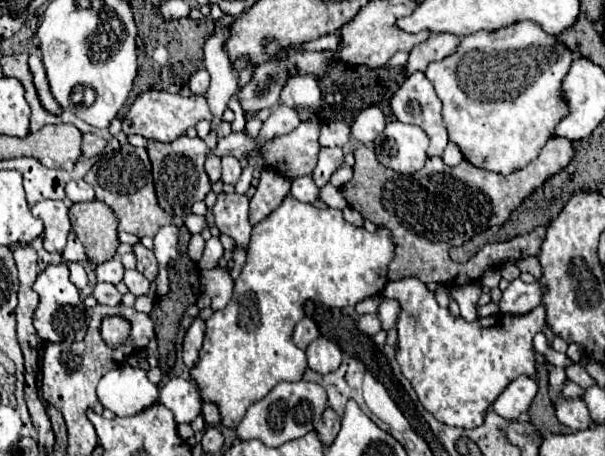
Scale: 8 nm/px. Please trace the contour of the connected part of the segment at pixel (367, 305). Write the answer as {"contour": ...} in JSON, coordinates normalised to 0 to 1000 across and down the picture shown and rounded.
{"contour":[[[605,651],[595,664],[588,664],[588,682],[595,691],[602,691],[602,686],[621,686],[625,682],[625,664],[628,664],[625,651]]]}

